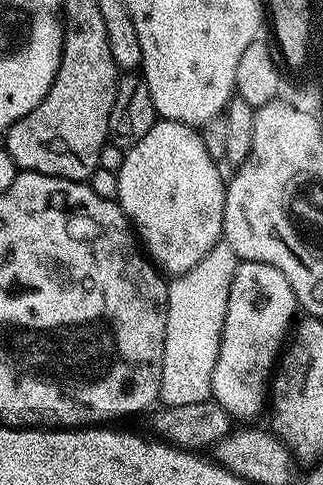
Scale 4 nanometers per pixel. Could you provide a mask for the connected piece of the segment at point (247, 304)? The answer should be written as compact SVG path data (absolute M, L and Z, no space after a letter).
M241 261L238 264L231 279L231 295L227 295L219 359L211 375L212 400L218 401L238 422L248 422L245 421L248 417L257 417L261 408L266 408L267 390L275 366L298 313L299 306L291 291L291 283L287 283L275 267L258 261Z

